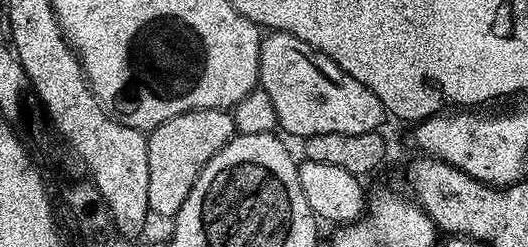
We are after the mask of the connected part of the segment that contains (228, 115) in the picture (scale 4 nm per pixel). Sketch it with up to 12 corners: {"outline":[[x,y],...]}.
{"outline":[[200,108],[147,136],[147,202],[177,215],[235,135],[232,111]]}

